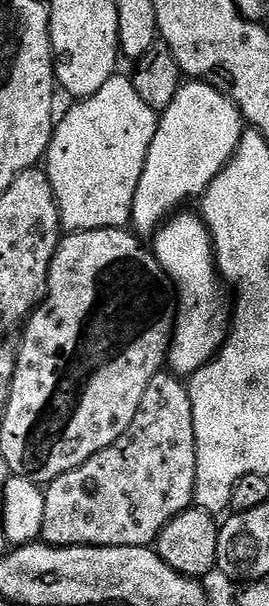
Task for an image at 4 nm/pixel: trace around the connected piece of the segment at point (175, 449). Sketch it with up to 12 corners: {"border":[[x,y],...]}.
{"border":[[183,378],[47,484],[50,547],[146,547],[193,506]]}

